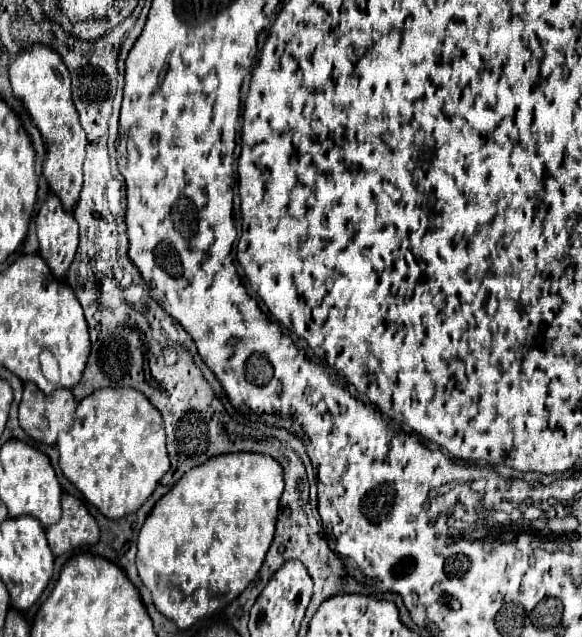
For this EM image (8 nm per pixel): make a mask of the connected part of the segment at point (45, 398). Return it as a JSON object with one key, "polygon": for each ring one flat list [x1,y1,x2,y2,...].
{"polygon":[[24,383,20,425,32,439,54,445,56,435,72,427,74,411,76,399,70,389,58,387,52,395,46,395,34,383]]}

